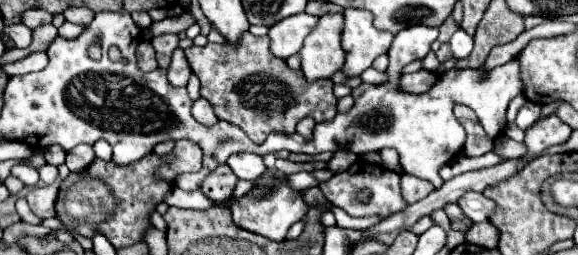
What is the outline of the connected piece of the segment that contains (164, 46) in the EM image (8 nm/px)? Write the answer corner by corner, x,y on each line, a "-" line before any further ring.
164,34
164,36
156,36
152,40
152,46
156,50
156,60
160,68
168,68
170,66
170,58
172,52
178,48
178,36
174,34

